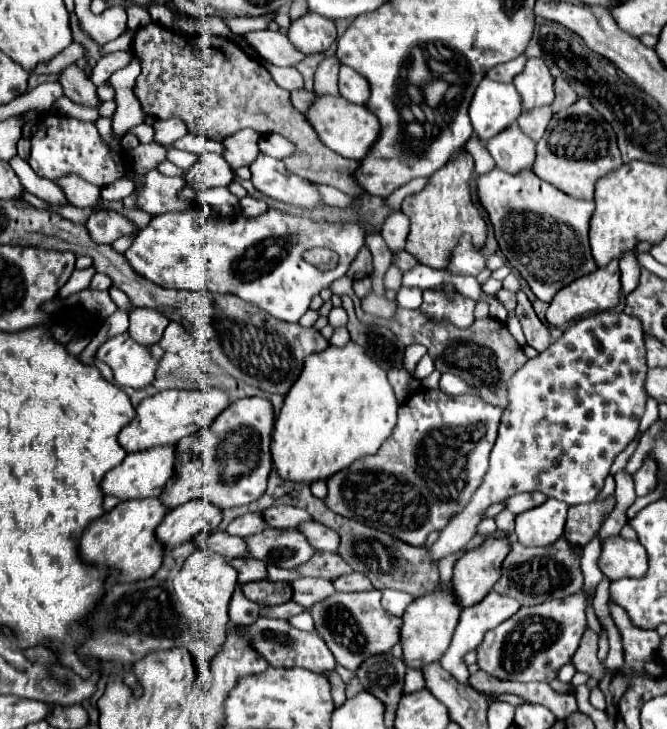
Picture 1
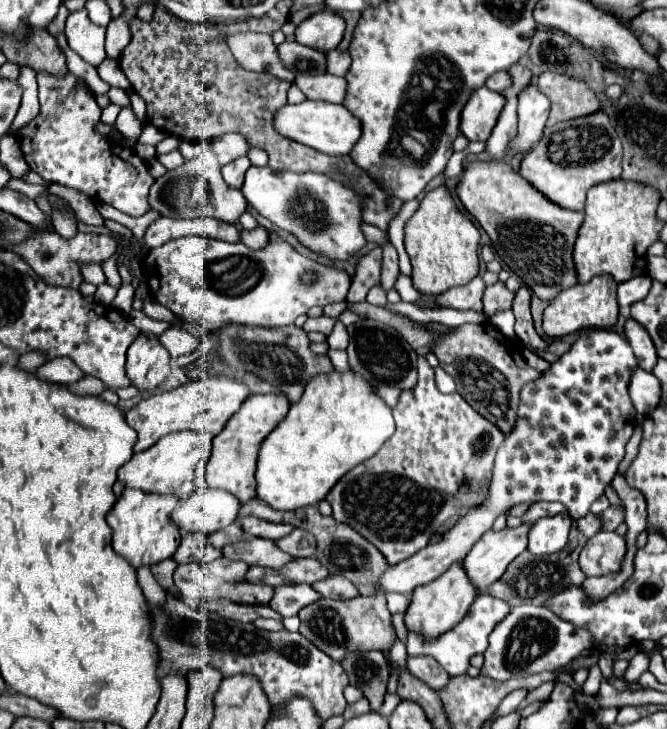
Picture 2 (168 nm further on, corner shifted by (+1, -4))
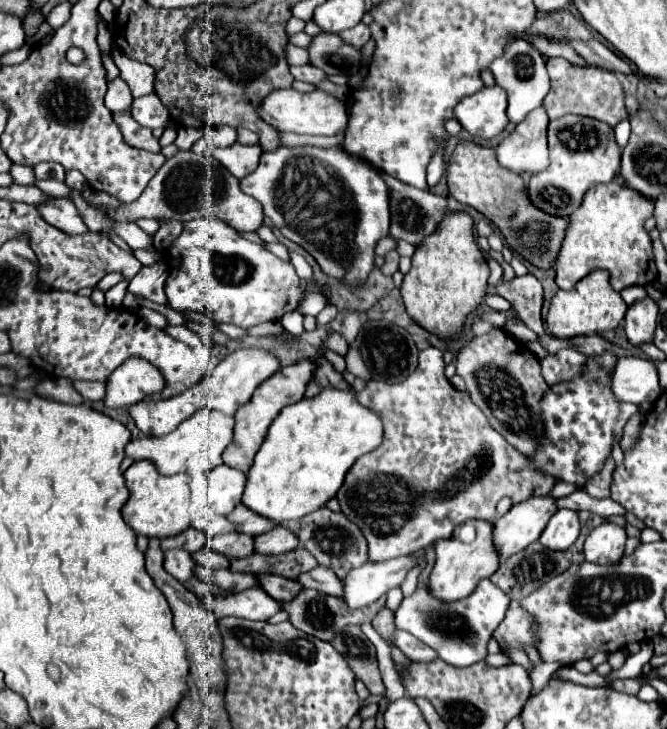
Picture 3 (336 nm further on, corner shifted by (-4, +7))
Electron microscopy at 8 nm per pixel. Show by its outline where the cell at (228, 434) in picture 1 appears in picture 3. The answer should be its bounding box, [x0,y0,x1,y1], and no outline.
[223,361,311,473]

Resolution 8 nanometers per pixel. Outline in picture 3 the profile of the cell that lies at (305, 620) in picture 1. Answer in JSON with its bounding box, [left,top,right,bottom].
[205,587,283,621]

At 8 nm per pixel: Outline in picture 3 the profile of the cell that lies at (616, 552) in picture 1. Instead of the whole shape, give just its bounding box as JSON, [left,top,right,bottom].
[585,523,627,565]

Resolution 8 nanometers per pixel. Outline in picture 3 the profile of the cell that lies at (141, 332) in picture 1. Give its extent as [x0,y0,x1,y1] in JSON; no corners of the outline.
[105,357,165,407]

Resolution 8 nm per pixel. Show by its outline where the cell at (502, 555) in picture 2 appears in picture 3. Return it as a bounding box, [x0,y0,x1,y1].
[493,497,555,561]

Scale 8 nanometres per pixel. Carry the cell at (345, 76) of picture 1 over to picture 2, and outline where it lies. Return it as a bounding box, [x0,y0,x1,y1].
[296,74,346,102]

